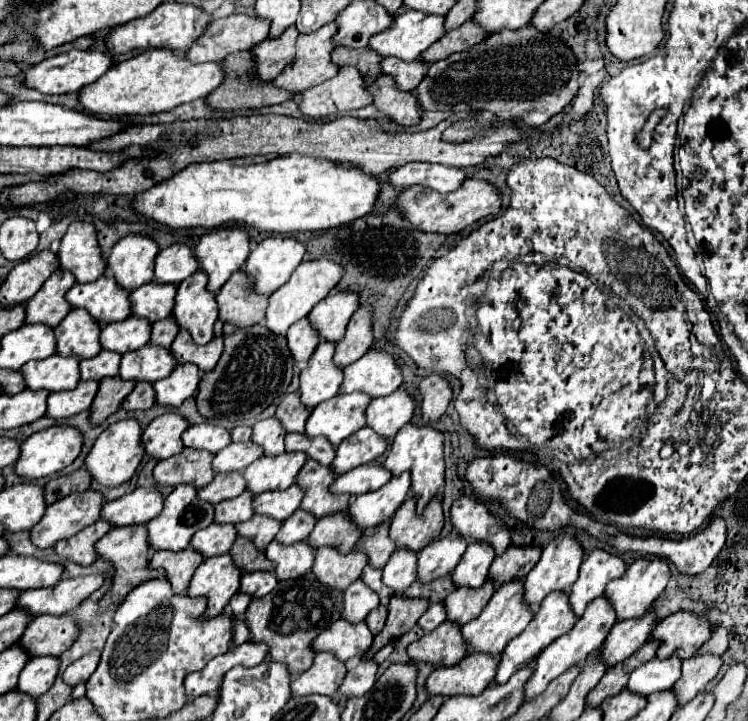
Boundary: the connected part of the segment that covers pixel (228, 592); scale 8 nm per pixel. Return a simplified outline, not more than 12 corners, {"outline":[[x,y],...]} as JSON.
{"outline":[[230,553],[208,557],[186,593],[206,597],[206,617],[224,611],[242,571]]}

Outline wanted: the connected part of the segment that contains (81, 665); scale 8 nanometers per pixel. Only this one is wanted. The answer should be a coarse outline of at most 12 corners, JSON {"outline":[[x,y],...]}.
{"outline":[[90,651],[64,671],[64,683],[86,683],[96,671],[100,651]]}

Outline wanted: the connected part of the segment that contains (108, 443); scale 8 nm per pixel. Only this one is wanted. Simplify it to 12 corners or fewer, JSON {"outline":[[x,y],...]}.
{"outline":[[122,419],[96,439],[84,467],[96,483],[132,479],[144,453],[140,423]]}

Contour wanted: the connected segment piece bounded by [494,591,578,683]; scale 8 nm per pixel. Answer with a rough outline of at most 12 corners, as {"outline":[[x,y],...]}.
{"outline":[[570,591],[540,603],[534,619],[506,645],[494,683],[542,653],[578,621]]}

